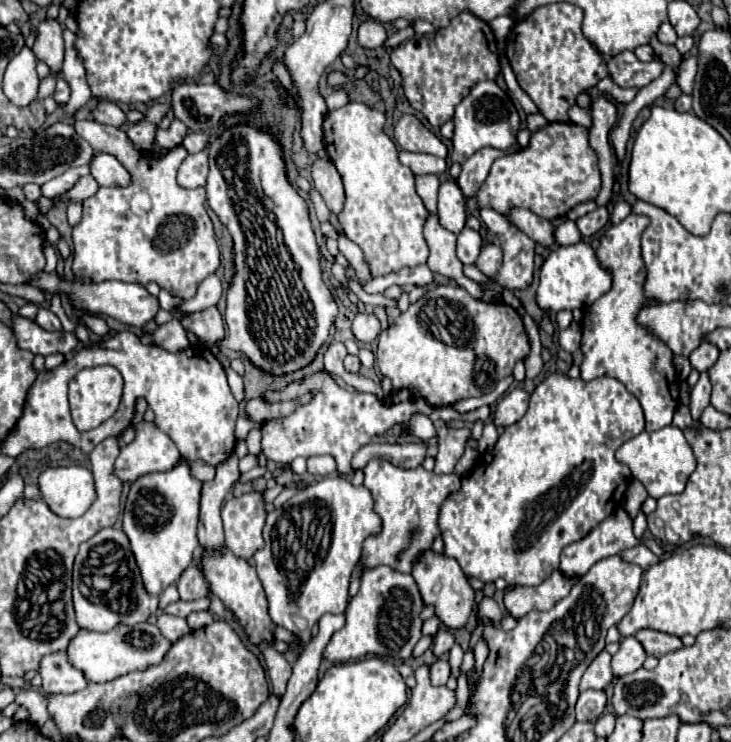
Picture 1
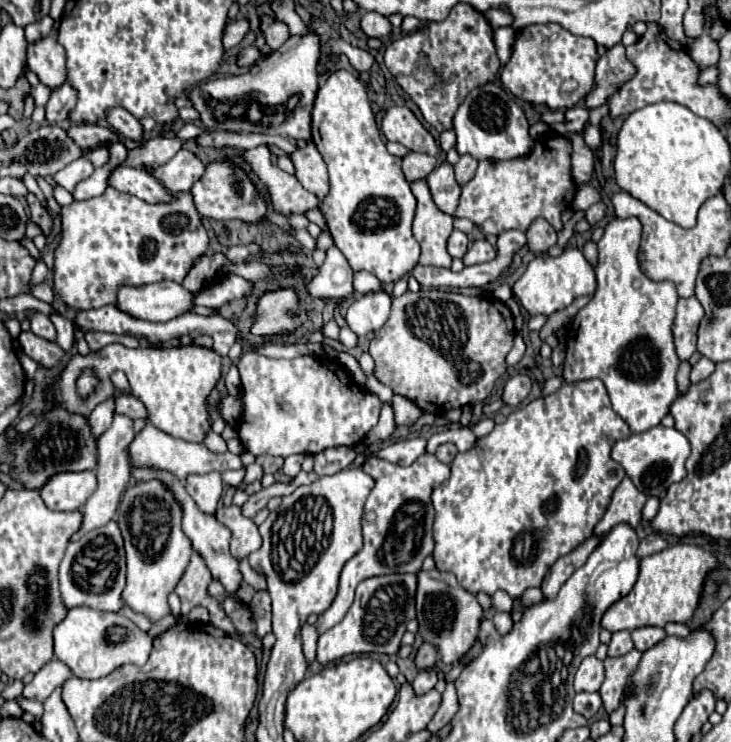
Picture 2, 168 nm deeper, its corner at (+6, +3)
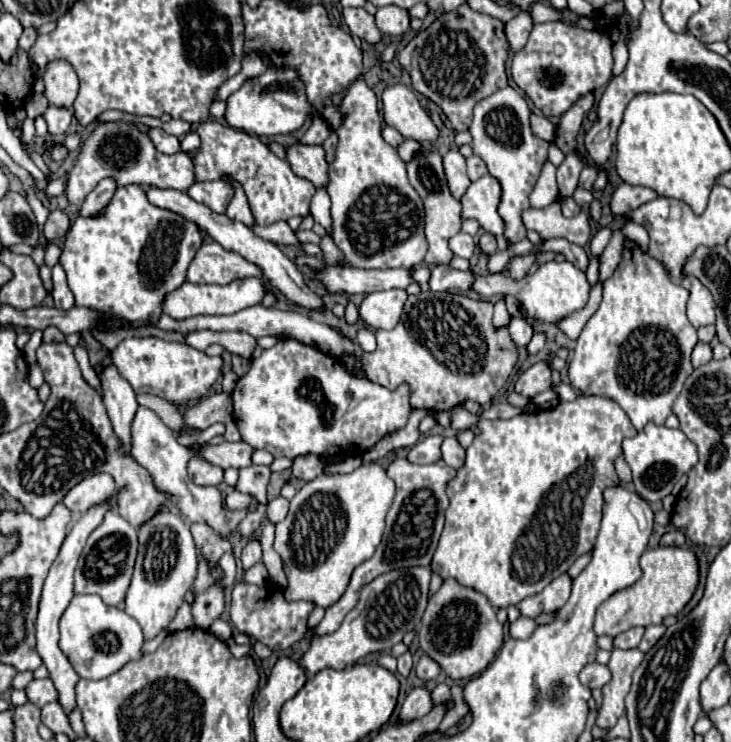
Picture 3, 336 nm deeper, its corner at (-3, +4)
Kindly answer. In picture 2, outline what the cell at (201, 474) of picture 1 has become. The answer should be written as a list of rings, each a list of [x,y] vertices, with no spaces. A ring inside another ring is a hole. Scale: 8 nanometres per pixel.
[[[145,425],[145,429],[133,439],[133,443],[129,445],[129,455],[131,455],[131,463],[135,467],[155,467],[155,469],[165,469],[175,473],[181,481],[191,475],[191,473],[211,473],[211,471],[227,471],[227,469],[241,469],[243,463],[237,455],[225,451],[225,453],[211,453],[203,443],[189,443],[183,439],[175,439],[167,433],[163,433],[161,429],[153,427],[153,425]]]

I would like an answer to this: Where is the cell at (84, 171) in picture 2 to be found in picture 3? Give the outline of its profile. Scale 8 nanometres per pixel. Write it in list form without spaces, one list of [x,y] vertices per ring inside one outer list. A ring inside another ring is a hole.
[[[104,122],[100,124],[84,142],[82,152],[78,160],[74,162],[74,168],[70,172],[66,196],[70,204],[80,206],[84,196],[92,192],[92,188],[102,178],[116,178],[120,186],[128,184],[140,184],[140,186],[156,186],[156,188],[190,188],[196,182],[194,174],[194,162],[188,154],[162,154],[154,148],[152,140],[146,136],[146,132],[140,132],[136,124],[130,122]]]

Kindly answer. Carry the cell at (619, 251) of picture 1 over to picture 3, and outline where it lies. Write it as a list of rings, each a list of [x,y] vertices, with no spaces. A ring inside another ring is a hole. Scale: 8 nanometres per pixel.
[[[626,238],[622,260],[614,274],[604,282],[600,308],[586,322],[576,340],[574,356],[570,360],[570,384],[578,388],[580,394],[600,394],[616,400],[636,430],[642,430],[648,422],[664,424],[664,420],[672,414],[672,404],[686,378],[692,374],[690,354],[698,344],[696,330],[686,318],[686,300],[688,290],[670,282],[664,266],[654,262],[636,242]]]

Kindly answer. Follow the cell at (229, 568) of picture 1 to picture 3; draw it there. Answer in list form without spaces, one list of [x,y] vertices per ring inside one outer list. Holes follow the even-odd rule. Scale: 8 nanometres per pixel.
[[[140,406],[136,412],[136,418],[132,422],[132,458],[150,472],[154,486],[168,494],[168,502],[172,506],[172,510],[176,510],[184,520],[188,520],[190,524],[194,522],[204,522],[208,524],[220,538],[228,540],[236,530],[238,524],[244,520],[246,512],[244,510],[228,510],[224,506],[224,500],[220,496],[218,488],[202,488],[192,484],[192,480],[188,480],[188,460],[194,456],[192,450],[188,450],[186,446],[180,446],[172,434],[172,430],[148,408]]]

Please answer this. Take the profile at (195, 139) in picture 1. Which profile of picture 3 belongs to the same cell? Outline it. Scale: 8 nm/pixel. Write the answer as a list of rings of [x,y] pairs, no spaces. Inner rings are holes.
[[[213,119],[200,122],[196,134],[202,140],[200,152],[192,159],[196,182],[222,179],[230,183],[230,179],[222,177],[222,173],[231,175],[246,190],[258,226],[270,226],[278,220],[288,220],[292,216],[306,216],[310,212],[310,200],[316,188],[308,180],[296,176],[288,166],[288,162],[280,160],[266,144],[262,144],[258,136],[250,136],[236,128],[222,126]]]

